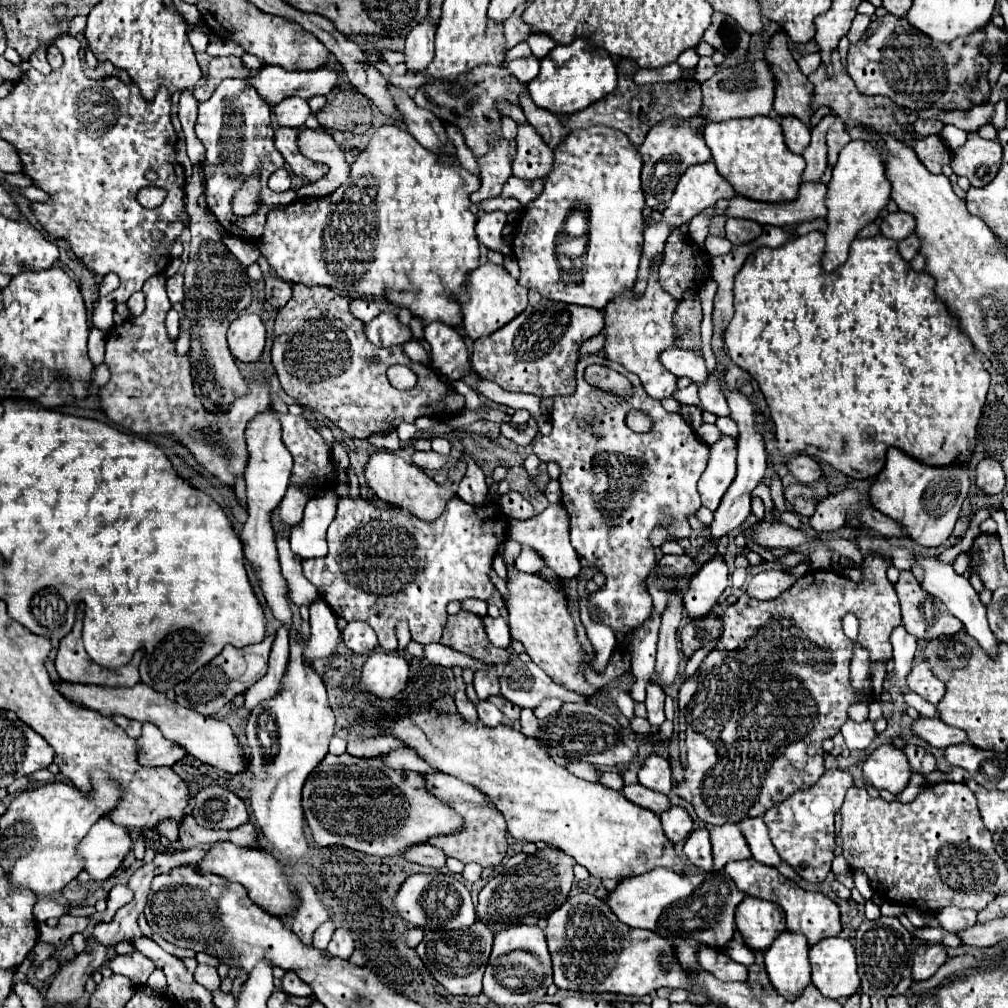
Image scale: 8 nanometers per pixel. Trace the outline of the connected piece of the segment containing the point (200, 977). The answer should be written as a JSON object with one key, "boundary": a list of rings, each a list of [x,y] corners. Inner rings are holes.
{"boundary":[[[197,965],[195,981],[209,991],[217,991],[221,985],[221,979],[217,975],[217,967],[211,967],[211,965]]]}

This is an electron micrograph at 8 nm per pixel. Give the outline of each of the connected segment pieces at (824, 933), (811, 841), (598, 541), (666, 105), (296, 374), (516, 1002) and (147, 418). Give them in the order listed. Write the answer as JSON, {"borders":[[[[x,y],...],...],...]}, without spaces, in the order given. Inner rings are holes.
{"borders":[[[[747,859],[747,861],[733,861],[725,867],[725,873],[737,883],[737,887],[751,897],[759,897],[759,899],[767,899],[777,903],[787,917],[787,931],[793,933],[803,933],[809,941],[809,945],[817,945],[817,941],[827,939],[827,937],[835,937],[841,933],[841,919],[839,919],[839,907],[837,903],[833,903],[827,895],[823,893],[813,893],[813,891],[803,891],[801,887],[797,887],[793,881],[785,879],[775,867],[767,867],[767,865],[759,865],[755,859]]],[[[827,769],[811,789],[803,793],[795,793],[793,797],[771,807],[771,811],[763,815],[763,821],[769,829],[769,837],[781,861],[793,867],[793,871],[809,883],[823,883],[827,873],[831,871],[831,861],[835,851],[833,817],[841,809],[847,787],[851,785],[853,779],[849,773],[841,769]]],[[[595,353],[579,361],[577,365],[577,393],[571,397],[555,397],[555,405],[551,411],[551,423],[553,431],[549,437],[539,437],[533,443],[533,453],[543,461],[543,463],[557,463],[561,469],[559,483],[563,487],[563,497],[561,503],[569,511],[571,517],[571,545],[577,551],[579,557],[587,559],[591,565],[595,565],[601,573],[607,575],[607,583],[591,595],[589,607],[599,607],[601,609],[601,619],[595,619],[599,623],[611,625],[613,631],[621,631],[625,627],[635,629],[643,625],[643,621],[651,615],[653,601],[651,595],[641,587],[645,577],[653,571],[655,567],[655,549],[649,541],[649,533],[655,527],[667,527],[669,533],[673,533],[677,539],[689,537],[689,523],[687,517],[695,515],[697,509],[701,507],[701,499],[697,493],[697,481],[701,473],[707,467],[709,461],[709,447],[703,445],[695,431],[677,415],[677,413],[667,413],[661,405],[661,401],[649,397],[643,391],[643,385],[635,373],[629,373],[621,365],[609,361],[607,357]],[[589,365],[605,365],[615,369],[617,373],[623,373],[635,389],[635,395],[631,399],[621,399],[611,393],[603,393],[601,389],[591,387],[583,379],[583,371]],[[631,409],[645,411],[655,425],[651,427],[649,433],[633,433],[625,425],[625,417]]],[[[621,59],[617,73],[619,83],[613,93],[603,97],[603,101],[597,101],[595,105],[589,105],[589,109],[583,109],[579,113],[573,113],[567,121],[567,129],[587,129],[591,125],[605,125],[613,127],[629,137],[629,141],[639,147],[645,135],[659,125],[661,121],[669,117],[677,119],[689,119],[699,113],[701,109],[701,87],[693,79],[679,79],[673,83],[653,83],[653,85],[635,85],[633,83],[633,71],[639,67],[631,59]]],[[[299,283],[293,285],[291,301],[277,313],[275,343],[271,351],[273,367],[277,371],[283,391],[289,397],[293,397],[303,409],[325,415],[333,425],[337,425],[351,439],[367,439],[373,433],[389,433],[389,431],[395,431],[397,425],[401,423],[415,423],[417,417],[423,417],[423,415],[443,417],[447,413],[457,413],[465,407],[463,395],[453,393],[451,385],[445,383],[427,365],[413,363],[399,345],[393,345],[387,349],[371,345],[363,333],[363,321],[351,317],[349,303],[351,299],[335,295],[329,287],[307,287]],[[373,357],[377,359],[375,365],[371,363]],[[395,363],[407,365],[411,371],[415,371],[417,385],[413,389],[399,391],[387,381],[385,371]]],[[[513,925],[495,935],[491,961],[483,977],[483,993],[503,1007],[523,1007],[541,1001],[553,983],[551,955],[537,925]]],[[[155,275],[145,281],[143,293],[147,299],[145,313],[113,327],[107,337],[105,363],[111,371],[111,381],[101,389],[101,405],[105,413],[119,427],[133,433],[163,433],[179,439],[189,453],[223,485],[233,485],[237,475],[247,467],[245,427],[257,413],[273,411],[269,403],[269,383],[265,375],[247,379],[249,395],[235,399],[227,413],[207,413],[193,393],[189,355],[175,355],[175,343],[169,341],[165,329],[165,315],[171,309],[165,291],[165,275]]]]}

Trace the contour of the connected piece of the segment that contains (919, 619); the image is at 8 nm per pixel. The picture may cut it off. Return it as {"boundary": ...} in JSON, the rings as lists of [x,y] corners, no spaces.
{"boundary":[[[901,571],[901,577],[895,583],[895,591],[901,601],[903,625],[917,639],[929,641],[941,635],[955,635],[963,629],[963,623],[955,619],[937,597],[931,597],[921,589],[911,571]]]}

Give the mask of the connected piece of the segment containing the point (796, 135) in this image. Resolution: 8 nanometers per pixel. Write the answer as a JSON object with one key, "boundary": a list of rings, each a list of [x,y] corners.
{"boundary":[[[783,117],[781,127],[785,135],[785,145],[789,147],[789,151],[801,155],[803,149],[809,145],[809,127],[797,117]]]}

